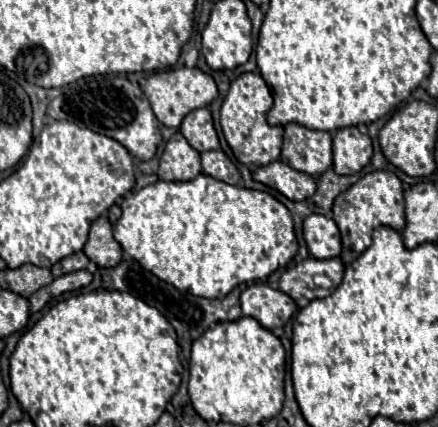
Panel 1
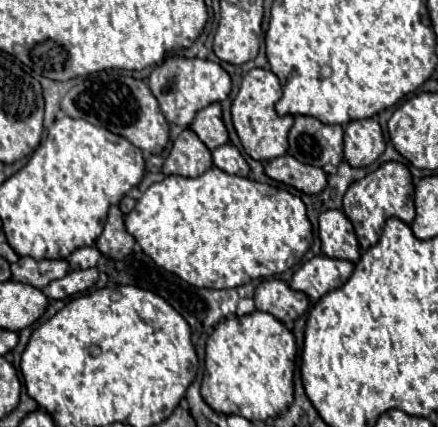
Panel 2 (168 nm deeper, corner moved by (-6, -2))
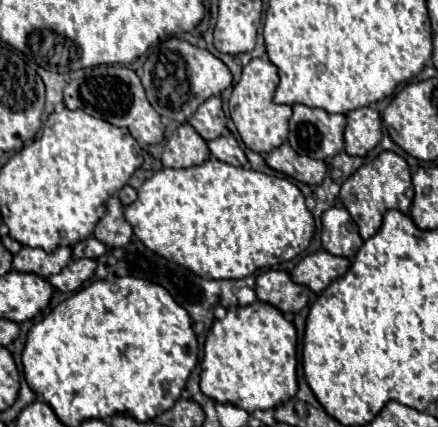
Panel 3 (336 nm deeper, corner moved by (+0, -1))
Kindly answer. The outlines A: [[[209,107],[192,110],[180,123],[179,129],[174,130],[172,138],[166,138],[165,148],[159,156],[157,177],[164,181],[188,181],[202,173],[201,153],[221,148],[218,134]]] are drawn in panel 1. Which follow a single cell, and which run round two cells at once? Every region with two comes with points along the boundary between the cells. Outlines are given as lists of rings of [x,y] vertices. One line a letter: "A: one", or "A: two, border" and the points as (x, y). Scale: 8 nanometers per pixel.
A: two, border (177, 130), (188, 142), (200, 153)

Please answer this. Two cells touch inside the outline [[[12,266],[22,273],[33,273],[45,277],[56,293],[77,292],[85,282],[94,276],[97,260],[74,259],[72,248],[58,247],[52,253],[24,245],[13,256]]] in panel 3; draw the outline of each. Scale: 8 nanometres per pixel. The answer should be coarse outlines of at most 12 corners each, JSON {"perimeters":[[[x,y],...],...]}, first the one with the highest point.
{"perimeters":[[[24,245],[12,266],[48,278],[73,258],[72,248],[52,253]],[[72,258],[47,279],[58,294],[77,292],[97,260]]]}

